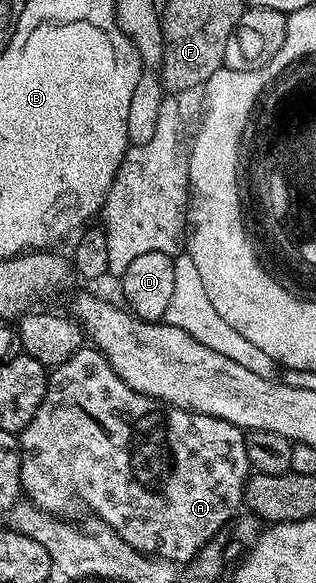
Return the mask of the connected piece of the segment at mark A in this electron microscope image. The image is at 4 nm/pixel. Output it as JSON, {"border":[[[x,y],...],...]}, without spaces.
{"border":[[[82,347],[71,359],[56,366],[48,374],[47,391],[43,395],[43,403],[39,403],[39,411],[35,411],[35,419],[27,423],[27,427],[19,434],[22,451],[21,487],[28,500],[44,513],[52,515],[64,514],[64,509],[72,501],[82,501],[94,509],[100,520],[108,523],[124,541],[135,547],[140,553],[162,557],[174,563],[190,561],[198,551],[215,536],[220,529],[226,528],[238,516],[245,500],[245,482],[251,476],[251,466],[247,455],[245,433],[238,425],[227,423],[223,419],[215,419],[211,415],[189,413],[185,409],[177,409],[163,401],[157,401],[142,393],[136,393],[111,367],[111,363],[96,347]]]}

